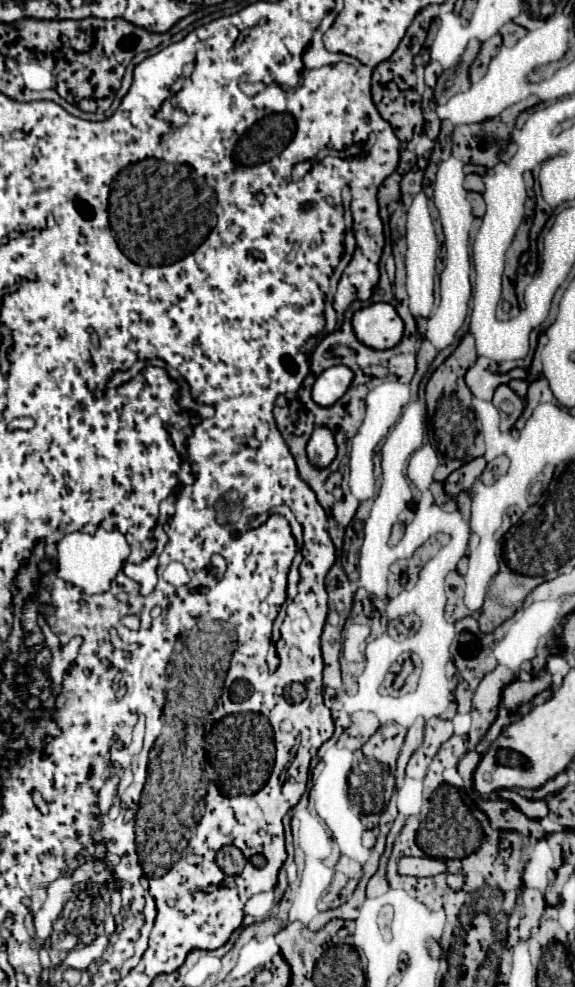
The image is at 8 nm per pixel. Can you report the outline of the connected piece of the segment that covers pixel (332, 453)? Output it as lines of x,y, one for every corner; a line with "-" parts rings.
317,428
313,432
313,436
307,444
307,456
315,468
327,468
335,460
337,446
327,428

